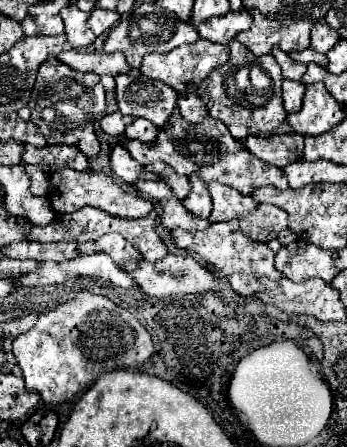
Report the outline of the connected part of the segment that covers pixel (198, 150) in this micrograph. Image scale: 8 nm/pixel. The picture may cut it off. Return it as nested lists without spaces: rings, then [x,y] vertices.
[[[180,113],[172,114],[167,123],[160,129],[158,139],[152,143],[142,143],[142,141],[126,141],[124,147],[130,151],[130,155],[140,163],[156,163],[162,161],[170,165],[178,175],[190,175],[196,173],[204,183],[218,181],[224,185],[230,185],[242,195],[250,195],[258,187],[278,187],[278,189],[288,189],[286,175],[280,167],[262,163],[246,151],[244,143],[234,139],[228,131],[228,127],[214,117],[206,117],[202,123],[186,123]]]

